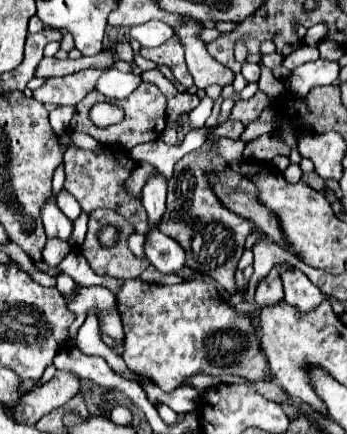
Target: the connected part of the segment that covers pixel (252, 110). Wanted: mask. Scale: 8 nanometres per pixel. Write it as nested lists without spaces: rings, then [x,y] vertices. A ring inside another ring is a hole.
[[[256,91],[254,97],[246,99],[246,101],[236,101],[232,111],[230,111],[230,119],[238,119],[242,121],[244,127],[248,127],[252,121],[256,121],[260,117],[260,113],[270,105],[270,101],[264,101],[264,93]]]

